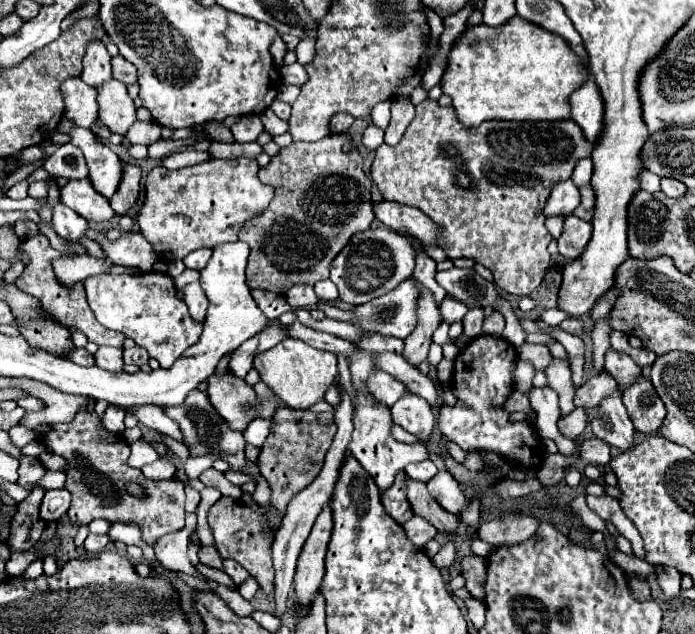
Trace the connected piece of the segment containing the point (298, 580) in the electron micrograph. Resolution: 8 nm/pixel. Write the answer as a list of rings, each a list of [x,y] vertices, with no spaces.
[[[326,505],[318,515],[302,547],[294,575],[296,603],[302,607],[304,613],[308,613],[308,607],[312,607],[312,597],[318,593],[320,581],[324,577],[324,557],[330,541],[330,531],[332,531],[332,511],[330,505]]]

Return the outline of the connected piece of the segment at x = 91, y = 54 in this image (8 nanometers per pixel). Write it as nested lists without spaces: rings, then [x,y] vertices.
[[[90,41],[88,43],[88,49],[86,49],[86,55],[84,55],[82,64],[82,79],[96,87],[104,81],[108,81],[112,77],[112,69],[110,69],[110,53],[106,51],[104,43],[102,41]]]

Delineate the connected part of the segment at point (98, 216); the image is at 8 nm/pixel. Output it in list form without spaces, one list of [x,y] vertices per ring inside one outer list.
[[[88,179],[68,181],[60,189],[60,201],[74,209],[78,215],[82,215],[86,221],[102,223],[110,221],[116,215],[114,209],[110,207],[110,201],[104,195],[96,193]]]

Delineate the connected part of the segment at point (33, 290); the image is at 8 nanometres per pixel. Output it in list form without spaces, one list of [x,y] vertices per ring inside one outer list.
[[[36,233],[34,237],[22,239],[22,251],[30,257],[30,263],[26,265],[24,273],[16,279],[16,287],[18,289],[22,289],[28,295],[34,295],[40,301],[40,305],[44,305],[44,309],[48,309],[48,317],[52,317],[52,321],[60,321],[60,325],[64,325],[64,327],[74,327],[76,331],[84,333],[88,337],[88,341],[92,341],[96,345],[122,347],[124,335],[118,333],[118,331],[110,331],[110,329],[102,327],[94,319],[94,315],[92,315],[92,311],[88,307],[88,301],[86,301],[84,283],[78,281],[78,285],[66,287],[66,285],[60,285],[60,281],[56,281],[56,275],[54,275],[54,269],[52,269],[52,261],[60,259],[60,257],[72,257],[76,253],[72,253],[72,251],[64,253],[64,251],[54,249],[44,233]]]

